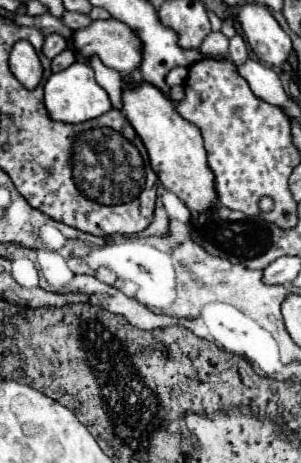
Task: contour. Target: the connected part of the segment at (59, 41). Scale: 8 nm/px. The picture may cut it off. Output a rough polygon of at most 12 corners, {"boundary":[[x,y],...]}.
{"boundary":[[60,35],[44,39],[42,53],[54,59],[68,43]]}

